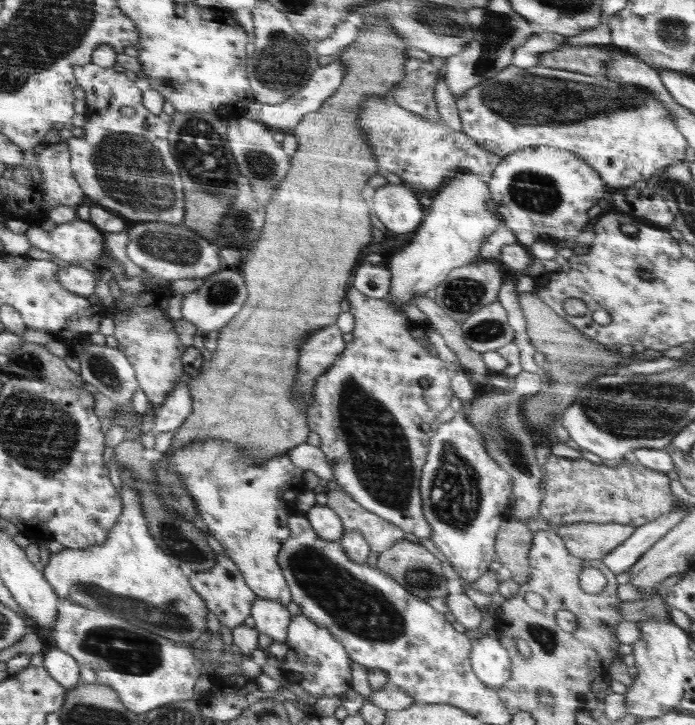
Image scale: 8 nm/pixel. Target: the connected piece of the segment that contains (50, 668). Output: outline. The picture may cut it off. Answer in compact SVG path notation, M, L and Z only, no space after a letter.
M51 649L43 657L43 667L48 671L48 676L58 681L66 690L81 682L78 663L63 650Z

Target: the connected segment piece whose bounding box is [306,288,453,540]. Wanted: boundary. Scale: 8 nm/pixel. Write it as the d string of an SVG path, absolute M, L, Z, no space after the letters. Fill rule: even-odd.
M356 288L348 290L348 304L350 310L348 312L355 318L355 323L351 333L353 340L346 344L345 349L336 357L336 360L326 369L326 372L315 380L315 388L312 390L312 405L307 408L308 429L320 436L320 448L325 456L325 460L334 474L335 481L341 486L342 490L346 491L352 500L355 500L364 509L381 516L392 522L396 526L406 532L412 533L419 539L432 540L432 526L424 518L420 483L423 465L426 462L427 452L431 446L431 433L425 433L421 429L421 424L441 424L438 420L438 415L444 411L453 397L451 389L452 373L449 371L450 367L437 356L433 356L430 351L424 347L425 343L420 343L418 339L410 335L410 320L396 307L393 307L388 301L384 299L375 299L362 294Z

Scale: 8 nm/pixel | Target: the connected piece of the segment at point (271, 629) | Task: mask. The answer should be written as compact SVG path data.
M260 598L253 602L250 616L254 618L255 629L259 633L267 634L274 641L283 643L290 621L294 617L283 604Z

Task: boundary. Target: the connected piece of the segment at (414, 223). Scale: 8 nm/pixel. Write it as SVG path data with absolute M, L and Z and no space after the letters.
M388 183L377 188L372 202L374 214L387 230L395 234L415 231L426 215L415 191L403 183Z

